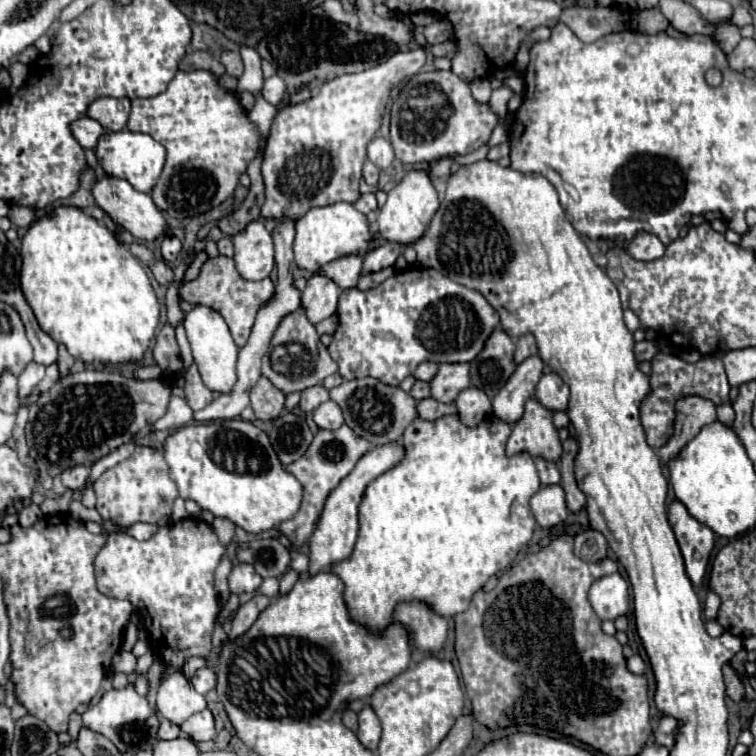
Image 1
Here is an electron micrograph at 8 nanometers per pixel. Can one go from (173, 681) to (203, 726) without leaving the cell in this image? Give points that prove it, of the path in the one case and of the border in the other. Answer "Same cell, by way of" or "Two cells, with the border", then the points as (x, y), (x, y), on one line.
Two cells, with the border (180, 726), (191, 715), (204, 711), (207, 708)

